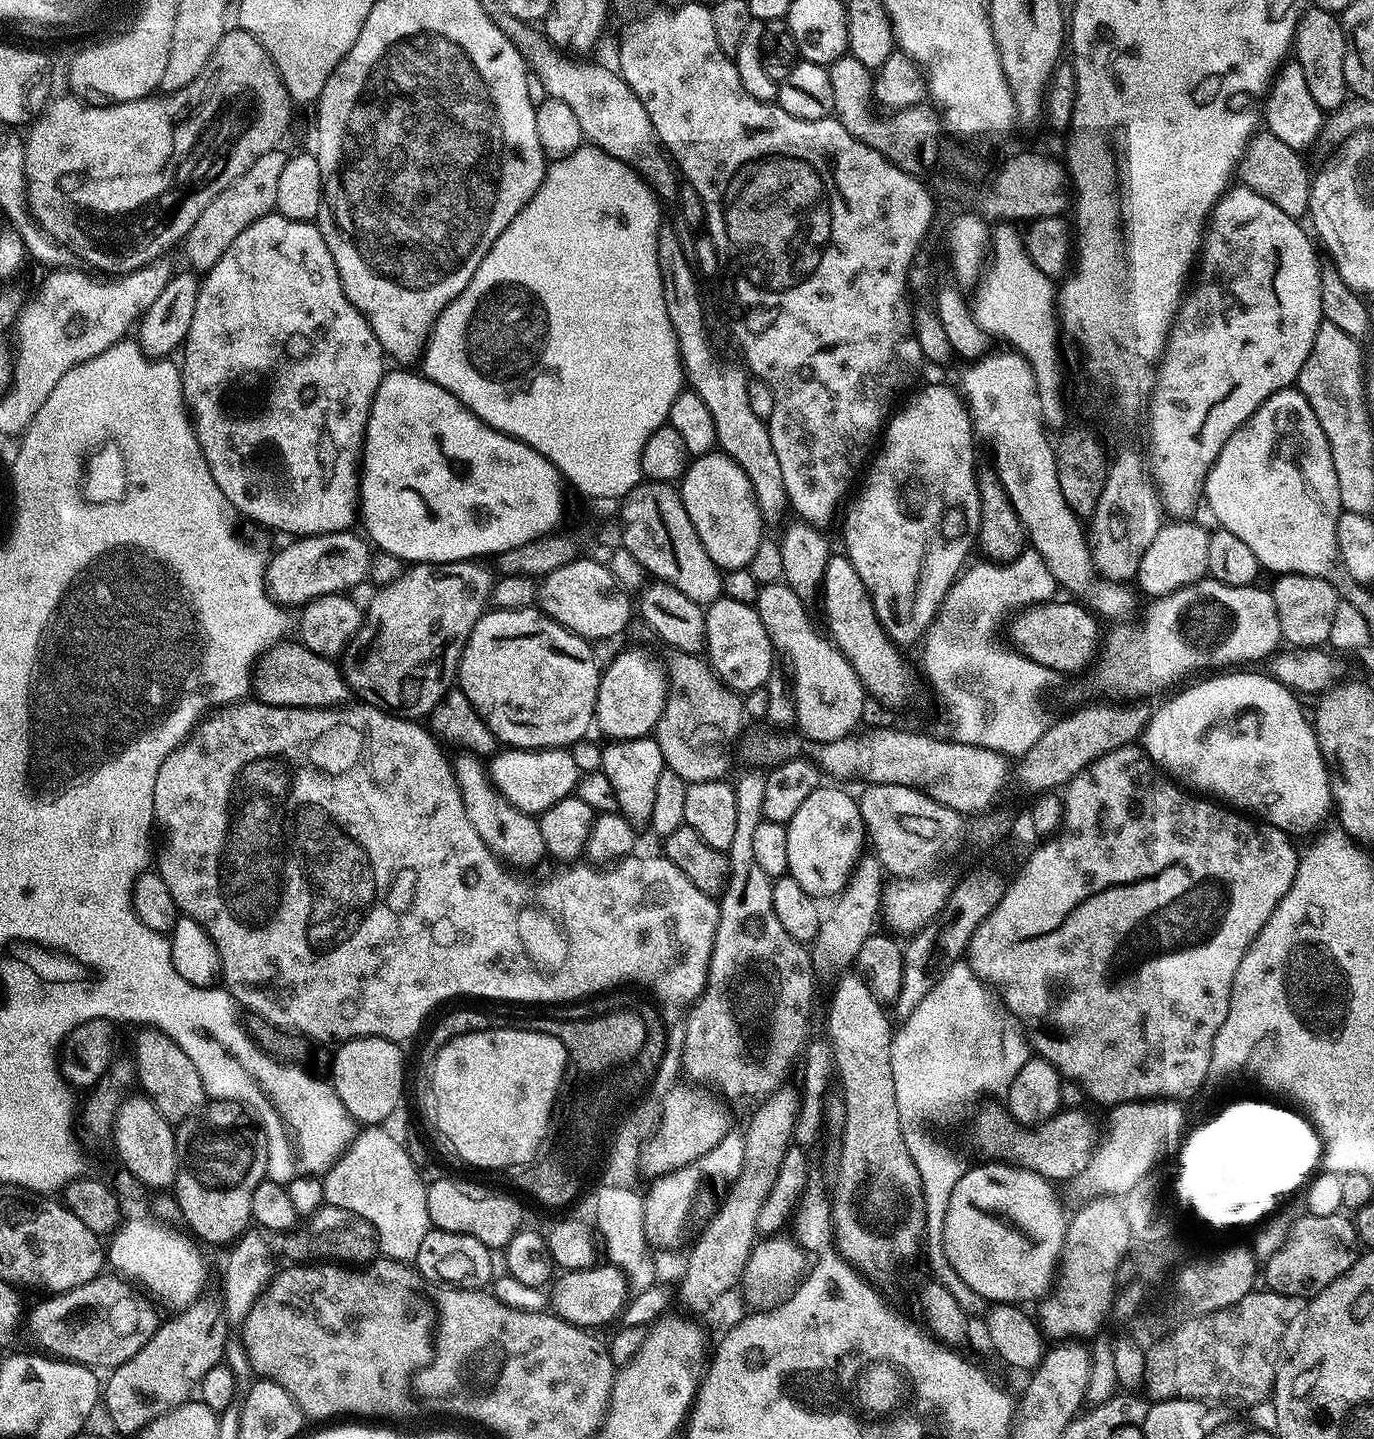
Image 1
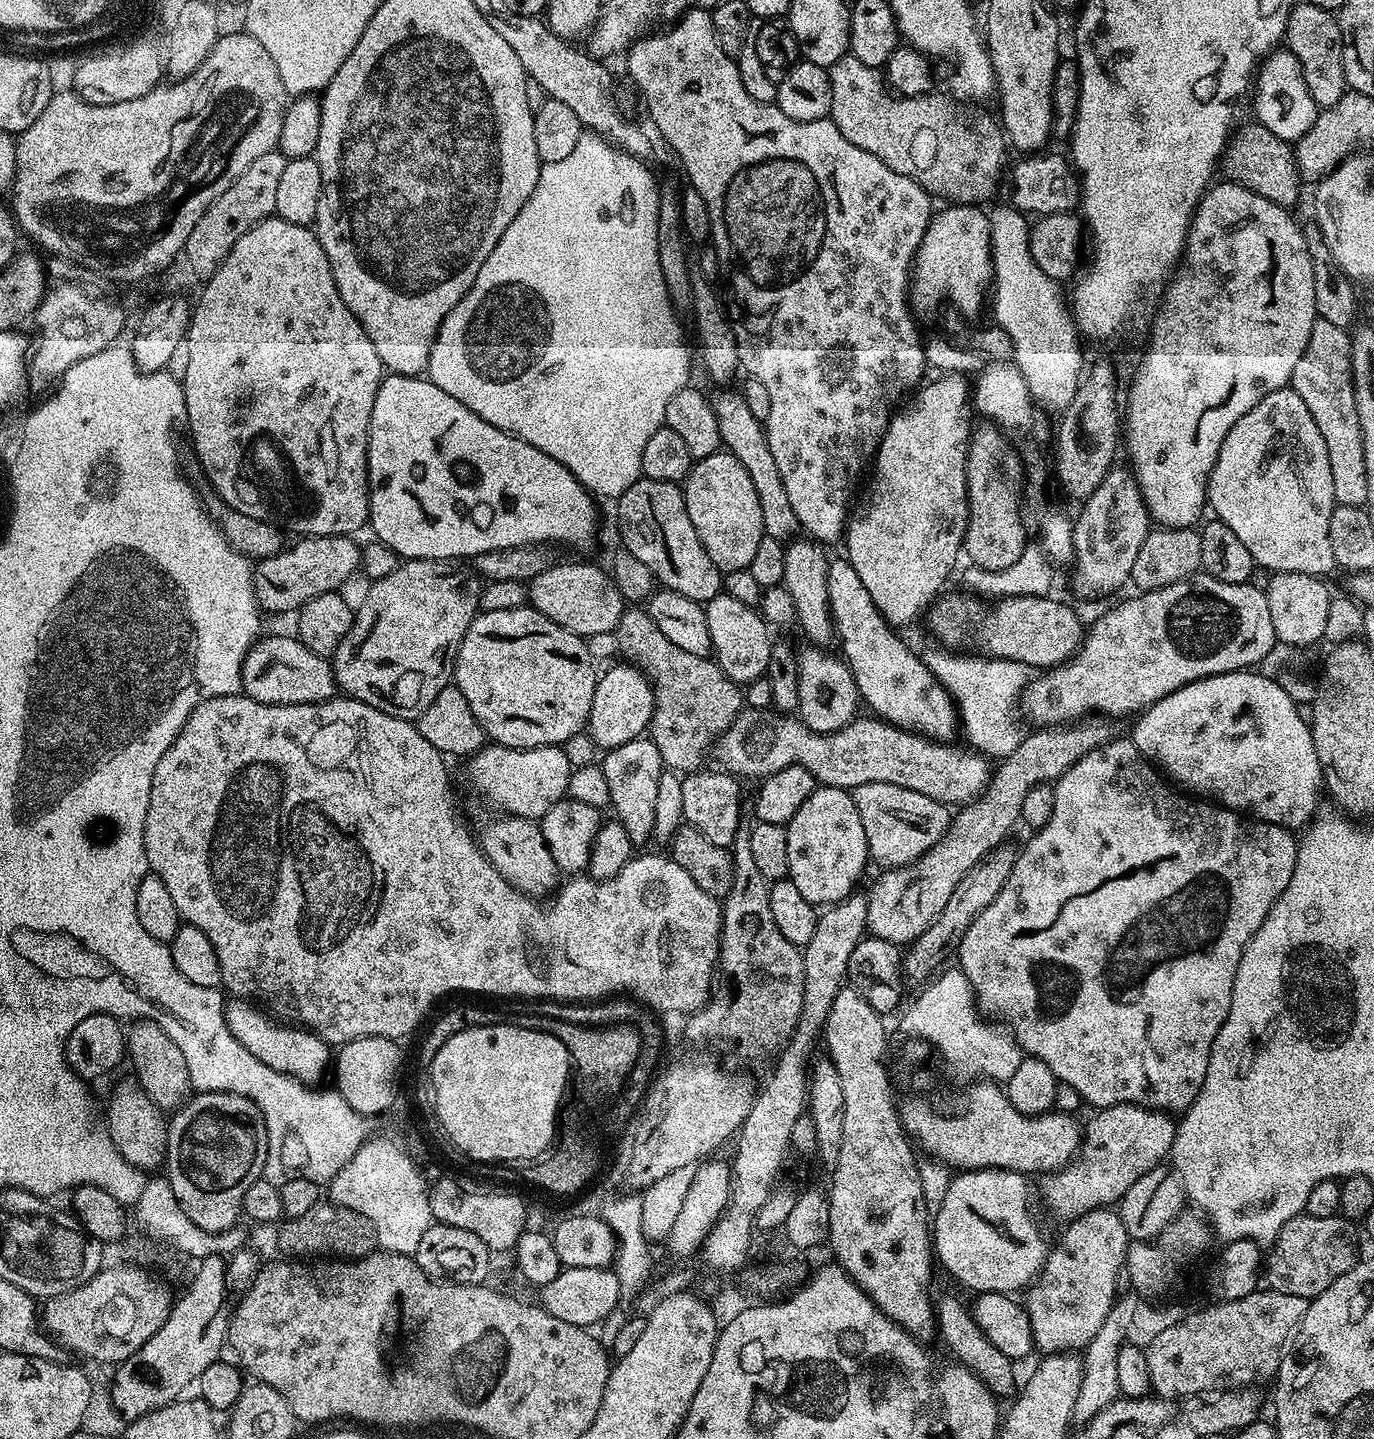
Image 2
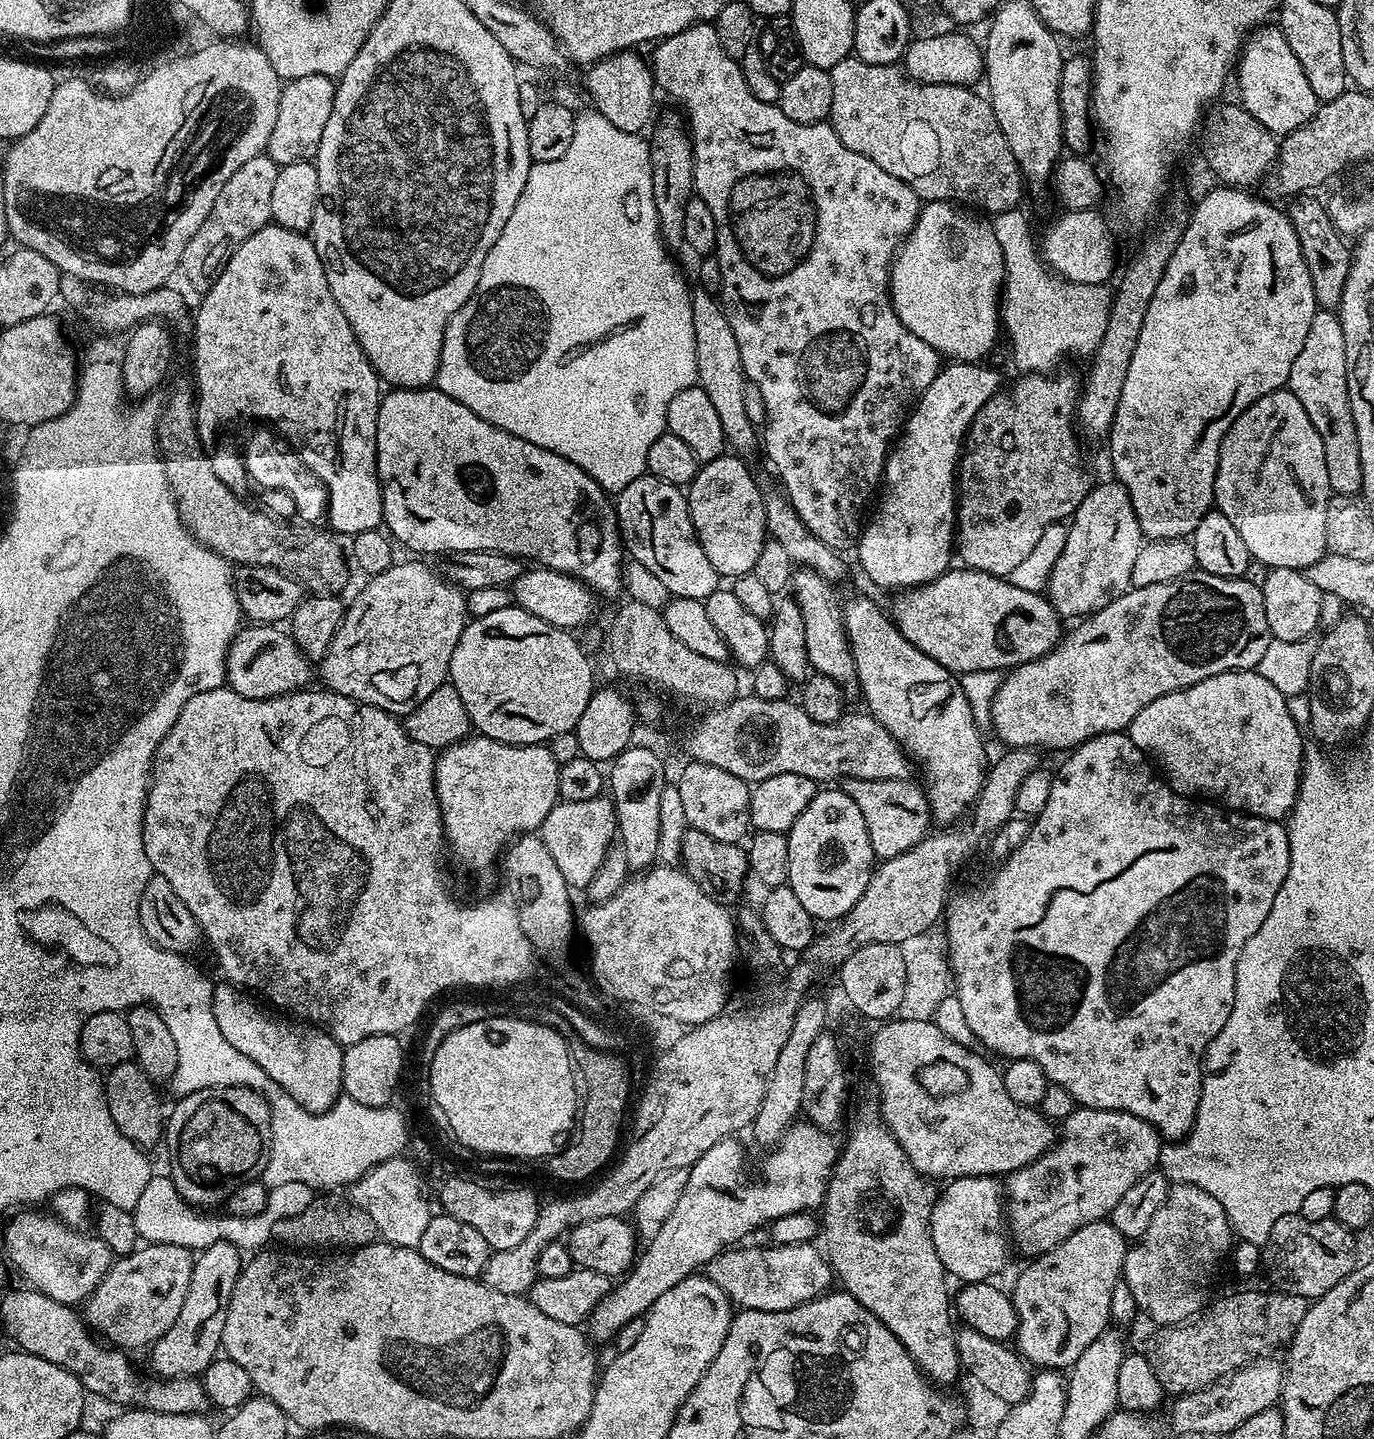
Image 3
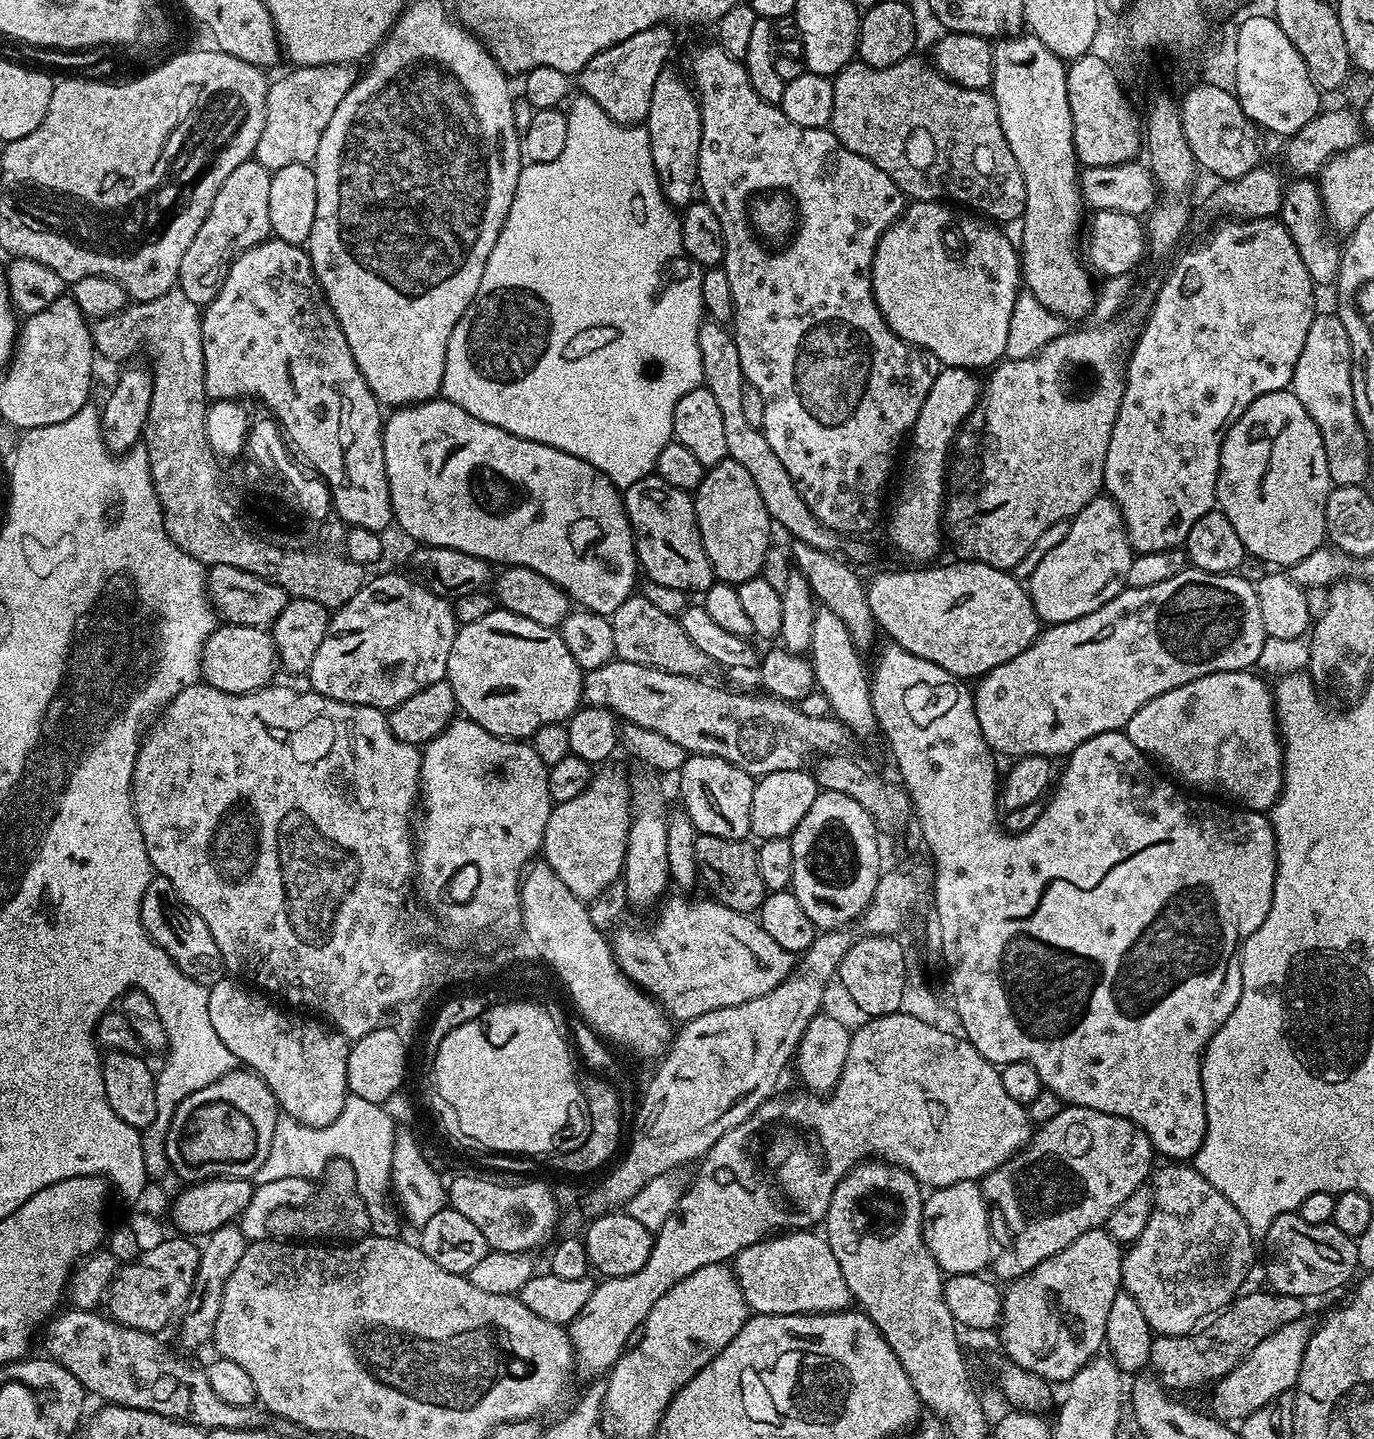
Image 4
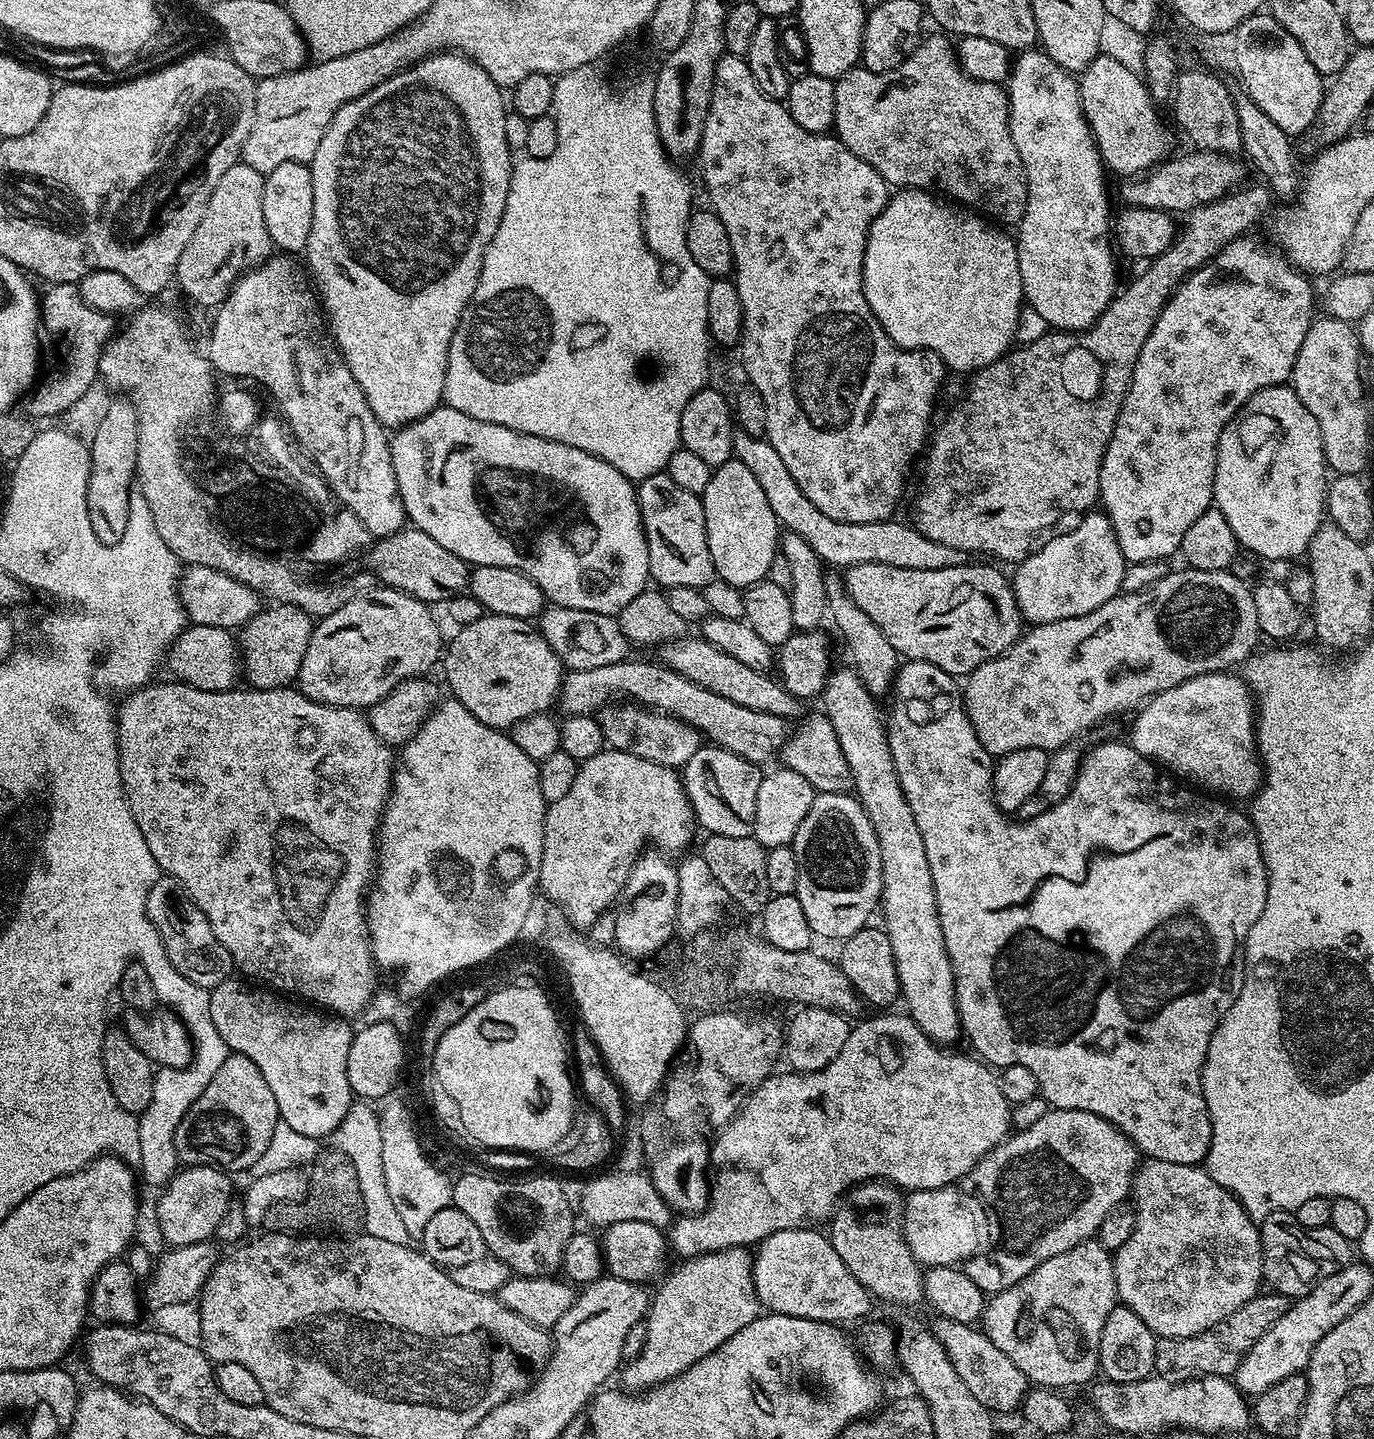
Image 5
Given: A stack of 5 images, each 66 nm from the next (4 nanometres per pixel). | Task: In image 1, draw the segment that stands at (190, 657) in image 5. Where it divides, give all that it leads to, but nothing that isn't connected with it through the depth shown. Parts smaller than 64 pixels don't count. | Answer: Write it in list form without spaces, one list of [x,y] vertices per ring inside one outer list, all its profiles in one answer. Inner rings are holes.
[[[299,642],[281,643],[266,652],[259,663],[254,676],[254,692],[261,704],[273,704],[279,708],[338,708],[349,703],[350,689],[344,678],[341,665],[327,656],[311,652],[305,644]]]

